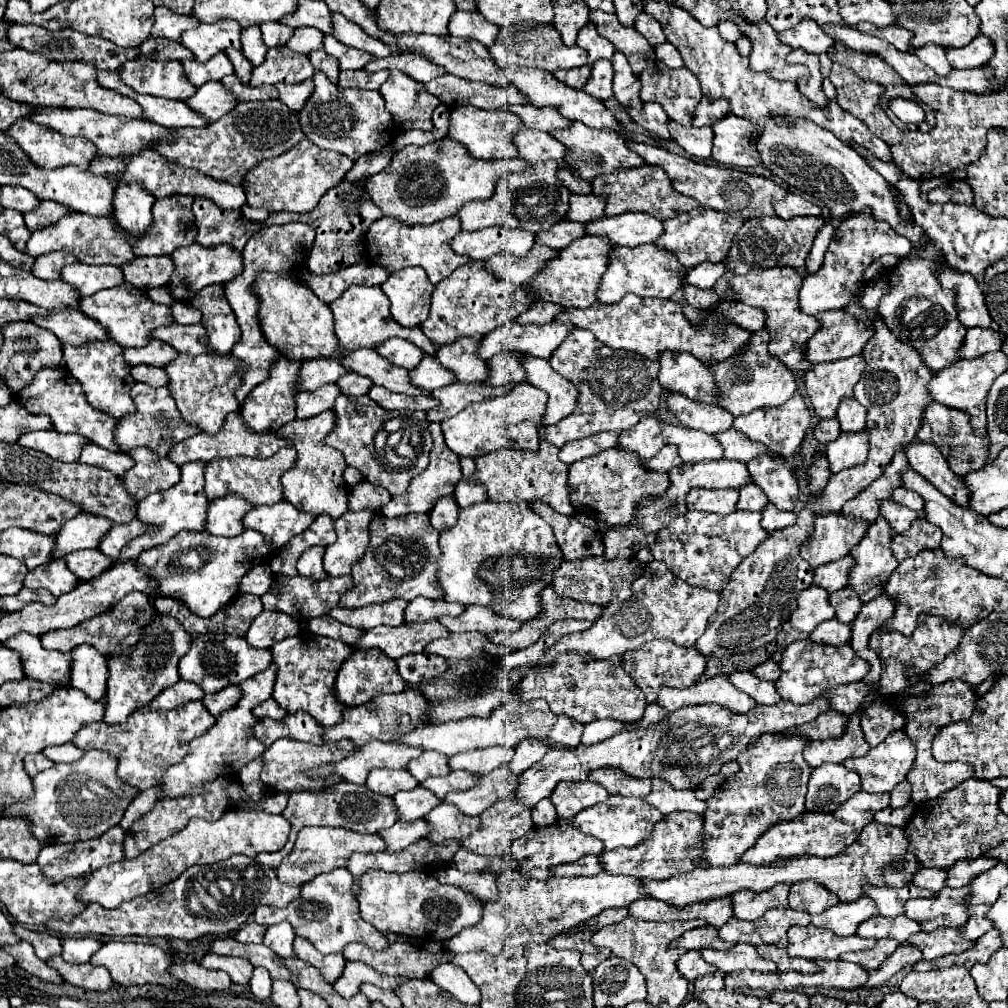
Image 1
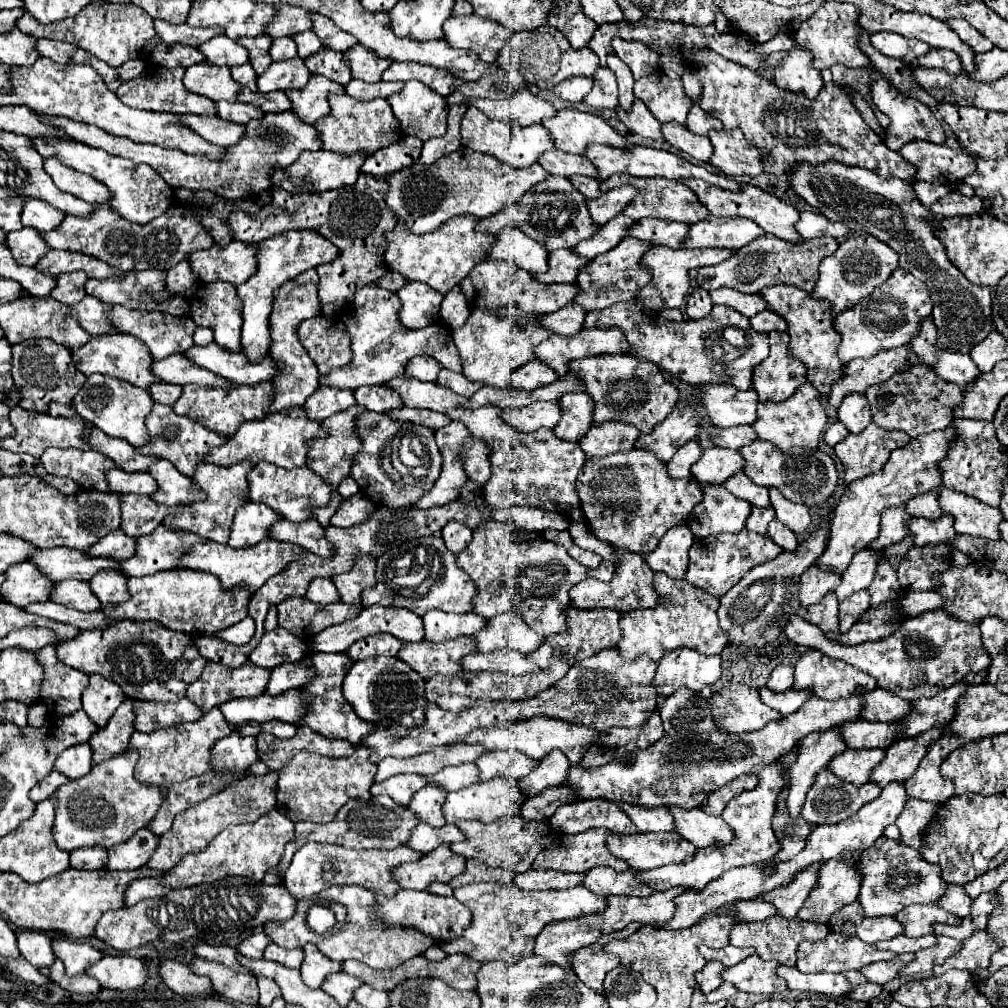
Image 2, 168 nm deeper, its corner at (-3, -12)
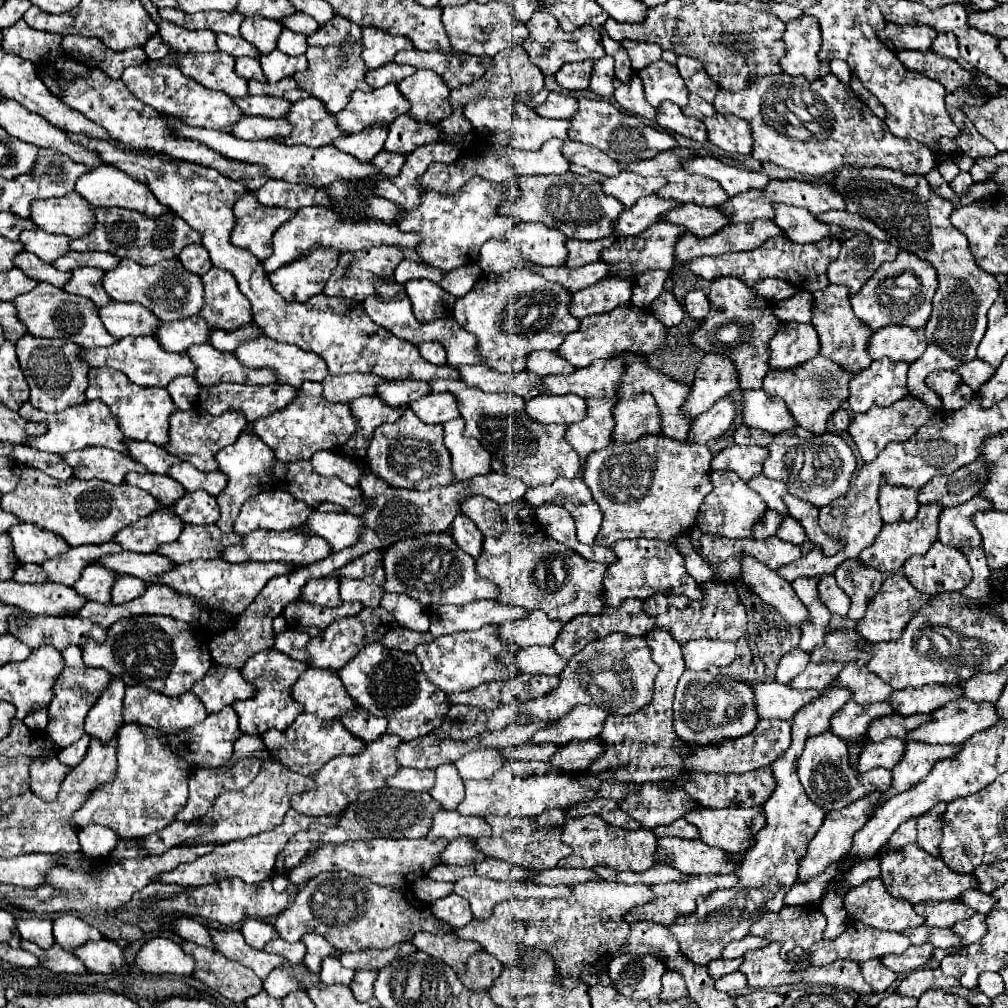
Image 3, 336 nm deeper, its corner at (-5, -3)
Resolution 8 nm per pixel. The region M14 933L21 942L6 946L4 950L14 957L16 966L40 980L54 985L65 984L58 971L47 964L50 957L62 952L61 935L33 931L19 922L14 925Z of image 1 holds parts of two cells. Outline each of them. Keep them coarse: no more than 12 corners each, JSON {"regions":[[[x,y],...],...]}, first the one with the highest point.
{"regions":[[[19,922],[14,933],[45,962],[62,952],[61,935],[33,931]],[[21,940],[4,950],[24,972],[54,985],[65,984],[58,971]]]}

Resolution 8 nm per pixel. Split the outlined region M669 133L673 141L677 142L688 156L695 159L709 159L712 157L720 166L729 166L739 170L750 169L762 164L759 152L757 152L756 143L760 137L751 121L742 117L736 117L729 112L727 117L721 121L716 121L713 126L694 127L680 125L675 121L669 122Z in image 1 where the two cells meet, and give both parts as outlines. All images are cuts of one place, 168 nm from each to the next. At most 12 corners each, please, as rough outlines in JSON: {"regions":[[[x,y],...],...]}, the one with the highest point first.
{"regions":[[[729,112],[712,126],[712,158],[746,170],[762,164],[760,134]],[[670,121],[672,140],[694,160],[712,157],[712,126]]]}

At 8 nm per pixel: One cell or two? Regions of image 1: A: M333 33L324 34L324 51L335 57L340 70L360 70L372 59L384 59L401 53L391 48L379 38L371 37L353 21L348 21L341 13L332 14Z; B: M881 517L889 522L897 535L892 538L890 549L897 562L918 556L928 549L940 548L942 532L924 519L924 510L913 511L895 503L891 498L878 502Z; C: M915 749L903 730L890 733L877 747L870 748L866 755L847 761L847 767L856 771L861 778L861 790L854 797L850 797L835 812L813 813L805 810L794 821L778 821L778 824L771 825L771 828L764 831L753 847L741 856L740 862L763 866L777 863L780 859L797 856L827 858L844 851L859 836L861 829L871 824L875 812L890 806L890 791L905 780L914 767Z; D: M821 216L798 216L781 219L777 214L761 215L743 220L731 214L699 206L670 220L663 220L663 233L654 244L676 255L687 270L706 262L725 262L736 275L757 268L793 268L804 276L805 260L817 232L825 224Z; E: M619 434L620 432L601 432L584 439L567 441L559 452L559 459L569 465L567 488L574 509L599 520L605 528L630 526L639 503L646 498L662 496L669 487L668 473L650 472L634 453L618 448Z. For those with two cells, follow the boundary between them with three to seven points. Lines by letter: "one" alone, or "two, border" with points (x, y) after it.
A: two, border (332, 34), (340, 42), (365, 50), (375, 58)
B: two, border (923, 517), (918, 517), (905, 531), (897, 533)
C: two, border (861, 790), (875, 792), (889, 793)
D: two, border (744, 220), (732, 238), (730, 247), (727, 250), (726, 261)
E: two, border (617, 447), (613, 446), (597, 454), (575, 460), (569, 466)

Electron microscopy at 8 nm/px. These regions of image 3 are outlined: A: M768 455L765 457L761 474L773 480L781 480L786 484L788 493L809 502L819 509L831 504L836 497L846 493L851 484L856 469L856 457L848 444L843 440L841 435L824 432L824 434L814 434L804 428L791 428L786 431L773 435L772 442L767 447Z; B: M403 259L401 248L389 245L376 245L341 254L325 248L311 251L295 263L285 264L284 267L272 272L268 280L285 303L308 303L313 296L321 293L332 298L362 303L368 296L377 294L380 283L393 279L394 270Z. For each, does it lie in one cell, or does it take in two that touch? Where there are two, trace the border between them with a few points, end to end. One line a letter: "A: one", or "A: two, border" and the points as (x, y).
A: one
B: two, border (340, 254), (325, 280), (323, 292)

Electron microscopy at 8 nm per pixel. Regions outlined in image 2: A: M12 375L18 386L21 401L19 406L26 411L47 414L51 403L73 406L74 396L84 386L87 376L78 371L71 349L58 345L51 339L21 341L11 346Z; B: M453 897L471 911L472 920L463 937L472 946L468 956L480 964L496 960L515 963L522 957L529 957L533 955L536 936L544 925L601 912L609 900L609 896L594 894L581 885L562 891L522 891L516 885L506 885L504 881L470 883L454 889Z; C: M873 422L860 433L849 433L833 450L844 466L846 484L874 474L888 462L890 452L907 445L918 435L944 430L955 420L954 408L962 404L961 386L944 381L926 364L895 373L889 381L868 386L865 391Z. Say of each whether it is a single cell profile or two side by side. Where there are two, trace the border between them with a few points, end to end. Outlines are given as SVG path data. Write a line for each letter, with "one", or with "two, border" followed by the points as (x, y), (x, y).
A: one
B: one
C: two, border (872, 422), (887, 429), (900, 429), (911, 437)

